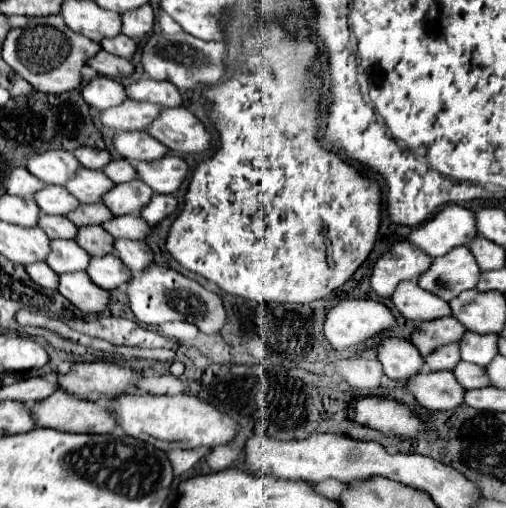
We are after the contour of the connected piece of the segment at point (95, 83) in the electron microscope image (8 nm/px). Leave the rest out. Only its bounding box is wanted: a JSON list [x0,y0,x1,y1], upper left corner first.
[82,77,128,111]

